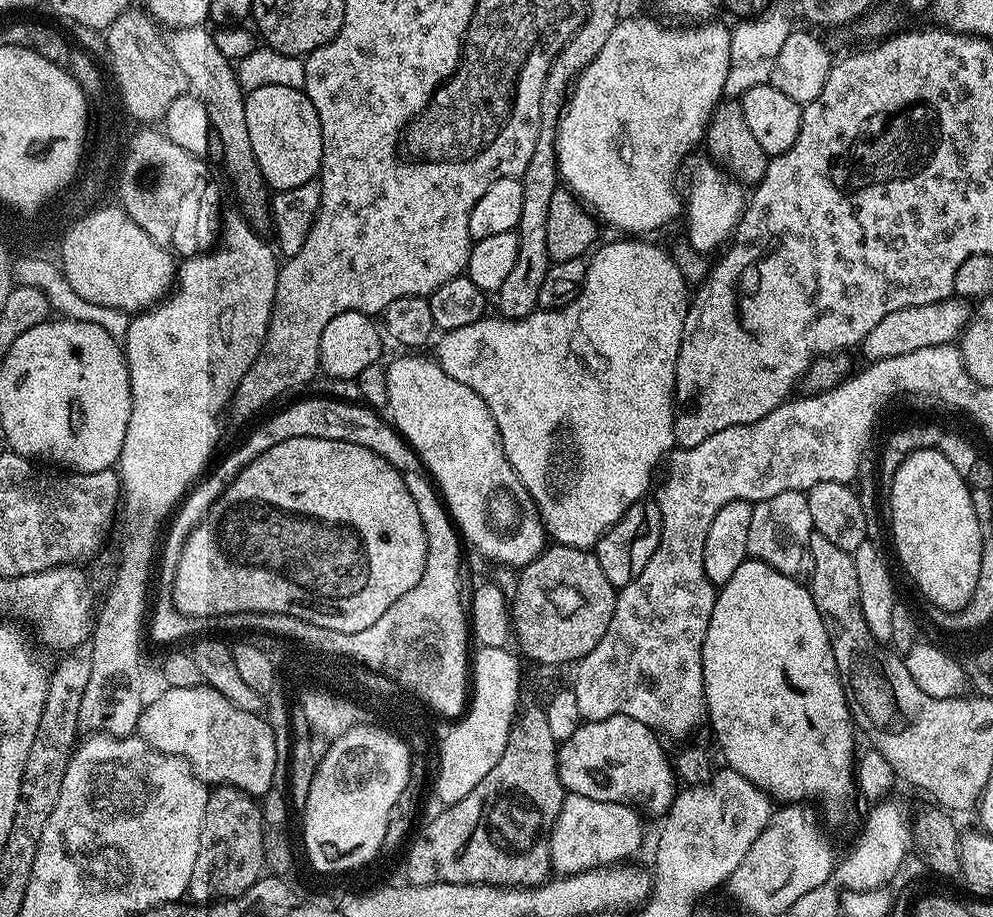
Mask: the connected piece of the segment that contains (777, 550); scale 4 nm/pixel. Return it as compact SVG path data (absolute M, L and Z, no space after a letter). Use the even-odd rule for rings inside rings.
M783 492L774 498L758 500L752 504L750 514L750 538L748 554L753 560L761 560L774 570L786 574L791 580L811 581L814 570L814 554L810 554L810 538L814 535L810 518L810 502L803 492Z

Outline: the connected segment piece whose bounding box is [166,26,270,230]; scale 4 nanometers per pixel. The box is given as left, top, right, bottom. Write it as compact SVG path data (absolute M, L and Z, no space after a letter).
M207 27L177 28L167 37L172 60L188 80L188 88L206 105L206 114L212 123L215 139L224 155L224 168L232 179L232 188L240 199L239 211L245 220L257 230L270 224L270 189L264 182L258 162L254 158L254 146L250 146L250 134L246 130L245 93L237 80L233 65L219 52L213 33Z

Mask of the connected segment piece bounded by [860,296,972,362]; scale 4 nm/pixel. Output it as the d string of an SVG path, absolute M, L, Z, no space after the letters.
M949 297L938 303L926 306L904 307L891 314L886 314L874 330L867 335L860 345L860 351L867 361L884 360L887 357L897 357L898 354L913 353L914 350L925 349L926 346L936 346L953 343L971 321L971 305L963 299Z

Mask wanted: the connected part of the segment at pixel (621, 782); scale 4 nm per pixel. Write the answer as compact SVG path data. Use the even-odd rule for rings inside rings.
M634 718L584 720L570 738L559 741L556 749L556 765L565 793L615 804L631 802L645 813L663 817L676 798L678 776L670 756L668 760L660 749L659 739L653 729Z

